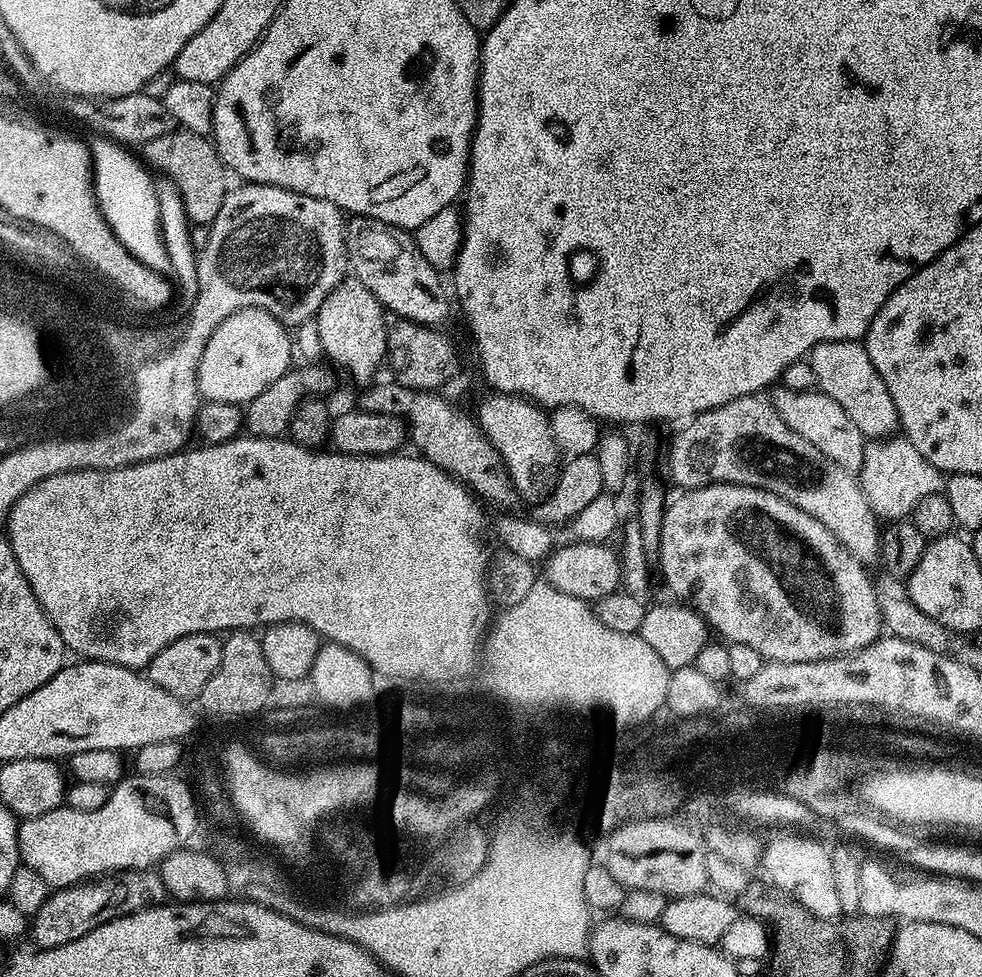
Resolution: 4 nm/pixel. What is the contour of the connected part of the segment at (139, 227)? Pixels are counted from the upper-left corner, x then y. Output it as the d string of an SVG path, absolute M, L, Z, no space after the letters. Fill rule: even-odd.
M96 136L89 141L93 161L93 183L100 209L115 236L147 268L171 273L169 254L161 236L160 211L156 183L147 167L132 158L129 149L107 137ZM152 175L152 177L150 176Z

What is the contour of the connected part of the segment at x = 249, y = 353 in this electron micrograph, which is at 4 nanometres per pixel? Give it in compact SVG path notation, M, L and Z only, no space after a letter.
M243 308L230 314L230 318L226 318L226 322L222 322L214 334L210 334L210 342L206 342L206 350L202 350L202 358L198 362L196 385L205 401L247 406L254 398L258 398L258 394L262 394L262 390L289 372L293 367L292 360L294 361L294 340L285 324L278 322L278 318L266 310Z

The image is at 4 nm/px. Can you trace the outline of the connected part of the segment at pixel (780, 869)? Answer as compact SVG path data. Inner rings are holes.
M804 834L776 836L762 848L762 869L769 881L780 891L793 896L806 910L823 920L835 920L841 915L838 889L834 886L832 852L816 840L807 840Z

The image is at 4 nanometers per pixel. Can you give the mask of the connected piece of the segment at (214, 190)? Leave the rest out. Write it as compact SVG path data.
M177 130L162 134L162 138L154 138L154 142L146 142L142 146L142 152L149 169L157 168L163 179L174 182L188 215L189 225L212 225L214 218L218 218L218 210L222 210L222 202L226 202L228 197L230 173L211 139L193 132Z

